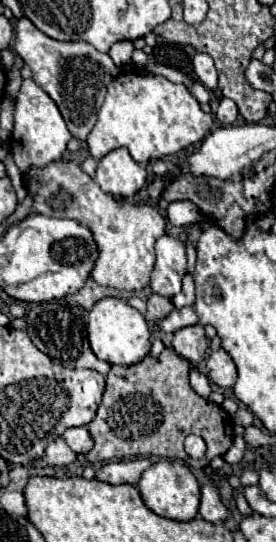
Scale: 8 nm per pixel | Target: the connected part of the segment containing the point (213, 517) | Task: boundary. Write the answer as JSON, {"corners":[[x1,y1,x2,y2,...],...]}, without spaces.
{"corners":[[213,481,203,485,201,491,201,505,199,505,199,515,209,521,209,523,223,523,231,519,231,511,223,505]]}

